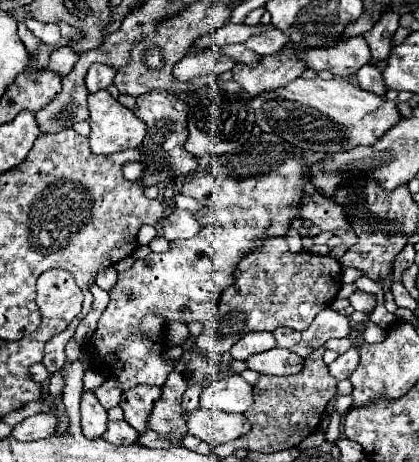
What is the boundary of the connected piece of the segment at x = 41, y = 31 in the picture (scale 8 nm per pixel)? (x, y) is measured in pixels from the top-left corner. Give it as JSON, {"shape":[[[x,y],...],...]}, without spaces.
{"shape":[[[26,19],[24,21],[24,25],[32,31],[32,35],[36,35],[42,43],[48,43],[48,45],[56,45],[58,43],[58,39],[60,39],[60,29],[54,25],[54,23],[50,23],[50,25],[44,25],[44,23],[38,23],[36,19]]]}

